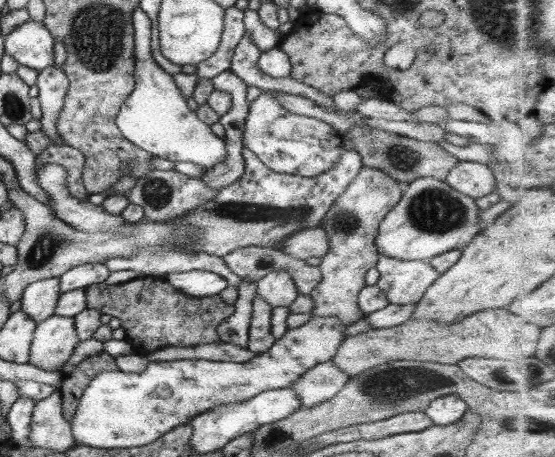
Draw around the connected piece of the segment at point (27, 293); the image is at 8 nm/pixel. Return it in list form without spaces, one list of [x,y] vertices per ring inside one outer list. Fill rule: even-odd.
[[[60,278],[30,283],[21,294],[20,309],[36,324],[41,323],[54,314],[60,292]]]

